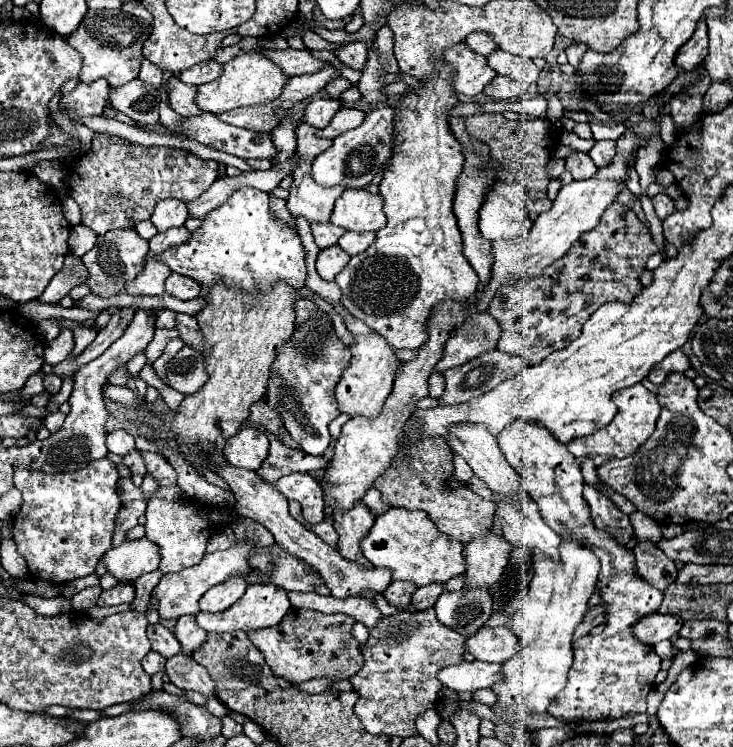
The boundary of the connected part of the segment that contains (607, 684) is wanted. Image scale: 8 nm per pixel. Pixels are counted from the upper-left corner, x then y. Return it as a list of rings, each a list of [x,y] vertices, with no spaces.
[[[514,420],[510,428],[504,428],[502,434],[498,434],[498,446],[536,500],[544,522],[558,534],[566,530],[570,540],[590,548],[602,562],[596,588],[602,594],[602,602],[606,602],[606,628],[598,636],[574,640],[574,664],[568,672],[566,688],[558,692],[548,712],[566,722],[606,720],[620,718],[628,712],[646,712],[646,696],[660,670],[660,658],[652,646],[642,644],[632,636],[632,626],[646,614],[658,610],[662,592],[638,576],[634,554],[626,546],[594,526],[590,508],[582,498],[584,478],[580,466],[564,444],[558,444],[558,440],[554,440],[546,428],[534,424],[534,420],[530,420],[530,424],[526,424],[526,420]]]

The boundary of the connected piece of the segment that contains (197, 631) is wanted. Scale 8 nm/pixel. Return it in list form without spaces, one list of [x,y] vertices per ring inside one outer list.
[[[182,616],[182,618],[178,618],[174,634],[176,634],[176,638],[178,638],[180,646],[182,646],[182,652],[186,656],[190,656],[196,648],[200,648],[206,642],[206,630],[198,628],[196,616]]]

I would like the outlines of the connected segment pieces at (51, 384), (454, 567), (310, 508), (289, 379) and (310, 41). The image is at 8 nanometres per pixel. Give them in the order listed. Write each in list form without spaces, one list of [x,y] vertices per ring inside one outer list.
[[[46,374],[44,376],[44,390],[48,394],[58,394],[60,392],[60,386],[62,386],[62,380],[56,374]]]
[[[390,508],[388,512],[376,516],[374,526],[364,536],[360,546],[362,554],[374,566],[392,570],[392,580],[410,580],[418,586],[446,582],[466,570],[466,560],[462,554],[464,546],[448,540],[422,510],[408,512],[404,508]]]
[[[288,474],[276,480],[274,490],[278,490],[286,500],[294,500],[302,508],[302,516],[308,526],[316,526],[324,520],[324,500],[322,488],[310,474]]]
[[[332,334],[322,346],[318,358],[308,358],[306,354],[296,350],[292,340],[288,340],[282,346],[270,370],[268,392],[266,392],[268,404],[280,414],[290,436],[308,454],[324,454],[324,450],[330,444],[328,424],[340,416],[338,402],[334,400],[334,388],[342,372],[346,370],[348,360],[350,360],[350,350],[338,340],[336,334]]]
[[[308,30],[308,32],[304,32],[302,34],[302,40],[305,45],[305,48],[309,50],[338,50],[338,46],[342,46],[342,44],[334,44],[334,42],[326,42],[324,38],[320,38],[316,32],[312,32],[312,30]]]

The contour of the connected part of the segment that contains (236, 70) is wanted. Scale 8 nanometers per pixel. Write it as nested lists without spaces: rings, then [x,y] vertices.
[[[254,50],[254,52],[240,54],[232,58],[228,64],[224,64],[222,76],[216,78],[214,82],[198,86],[198,94],[194,102],[202,112],[222,114],[240,106],[260,106],[272,102],[280,96],[284,84],[286,84],[286,76],[278,70],[278,66],[270,64],[268,58],[264,58],[262,54],[258,54],[258,50]]]

